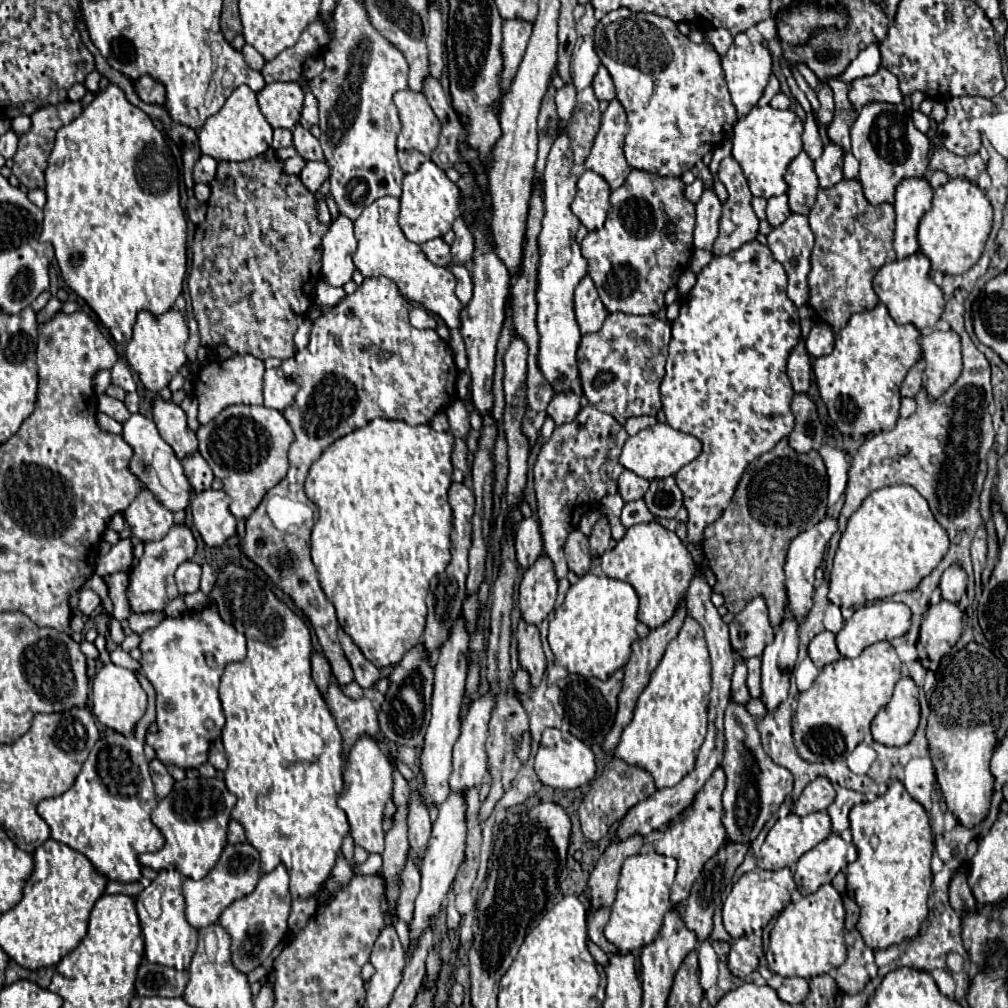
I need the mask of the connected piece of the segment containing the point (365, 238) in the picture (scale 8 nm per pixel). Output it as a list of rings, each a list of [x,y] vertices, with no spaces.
[[[383,196],[361,212],[361,216],[355,220],[355,238],[359,240],[357,252],[353,254],[355,268],[365,278],[369,278],[369,276],[391,278],[399,286],[399,292],[409,302],[415,302],[415,304],[423,306],[425,310],[429,310],[431,314],[437,314],[451,330],[449,346],[453,350],[455,364],[459,366],[459,370],[465,372],[467,356],[465,356],[463,336],[459,330],[459,314],[461,314],[463,306],[461,306],[459,298],[455,296],[455,276],[451,274],[449,268],[441,268],[441,266],[435,266],[433,262],[429,262],[427,256],[423,254],[421,246],[417,246],[415,242],[409,242],[405,238],[405,234],[401,232],[401,228],[397,224],[397,216],[399,216],[399,200],[393,196]]]

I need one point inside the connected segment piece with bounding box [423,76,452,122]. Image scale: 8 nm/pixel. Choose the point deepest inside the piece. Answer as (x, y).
(440, 100)

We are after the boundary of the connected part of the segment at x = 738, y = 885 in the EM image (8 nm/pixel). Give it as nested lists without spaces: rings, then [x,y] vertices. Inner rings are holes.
[[[789,868],[781,870],[753,870],[743,874],[731,888],[729,896],[723,904],[723,926],[729,932],[729,936],[741,938],[749,932],[761,932],[773,916],[777,916],[785,908],[785,900],[791,900],[791,890],[795,890],[793,874]]]

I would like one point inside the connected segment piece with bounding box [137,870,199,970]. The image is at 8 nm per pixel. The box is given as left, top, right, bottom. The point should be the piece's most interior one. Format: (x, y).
(170, 940)

